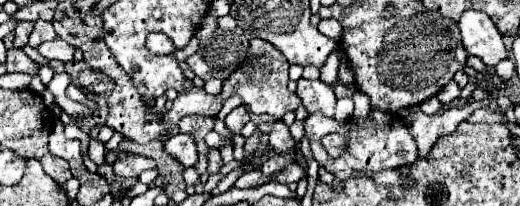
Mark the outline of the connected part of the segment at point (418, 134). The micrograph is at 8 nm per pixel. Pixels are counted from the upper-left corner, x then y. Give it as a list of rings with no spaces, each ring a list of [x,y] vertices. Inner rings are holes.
[[[490,95],[485,100],[472,100],[469,104],[460,105],[460,107],[450,107],[448,111],[438,111],[434,115],[426,115],[422,111],[410,113],[404,119],[404,123],[410,129],[410,135],[414,137],[414,141],[418,143],[418,155],[426,157],[430,153],[430,149],[436,145],[438,137],[454,133],[458,123],[466,121],[466,117],[472,111],[488,107],[492,98]]]

